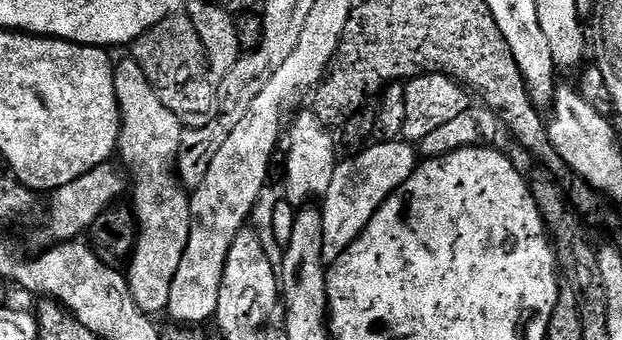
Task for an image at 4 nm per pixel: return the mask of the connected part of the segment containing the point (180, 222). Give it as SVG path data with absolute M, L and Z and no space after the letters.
M133 56L115 65L114 83L118 111L122 113L117 153L121 165L132 175L132 209L140 227L134 255L128 263L128 281L138 307L145 314L158 316L166 310L176 268L180 268L184 248L188 248L191 195L176 173L184 124L164 108L160 96L148 84L144 68L136 64Z

